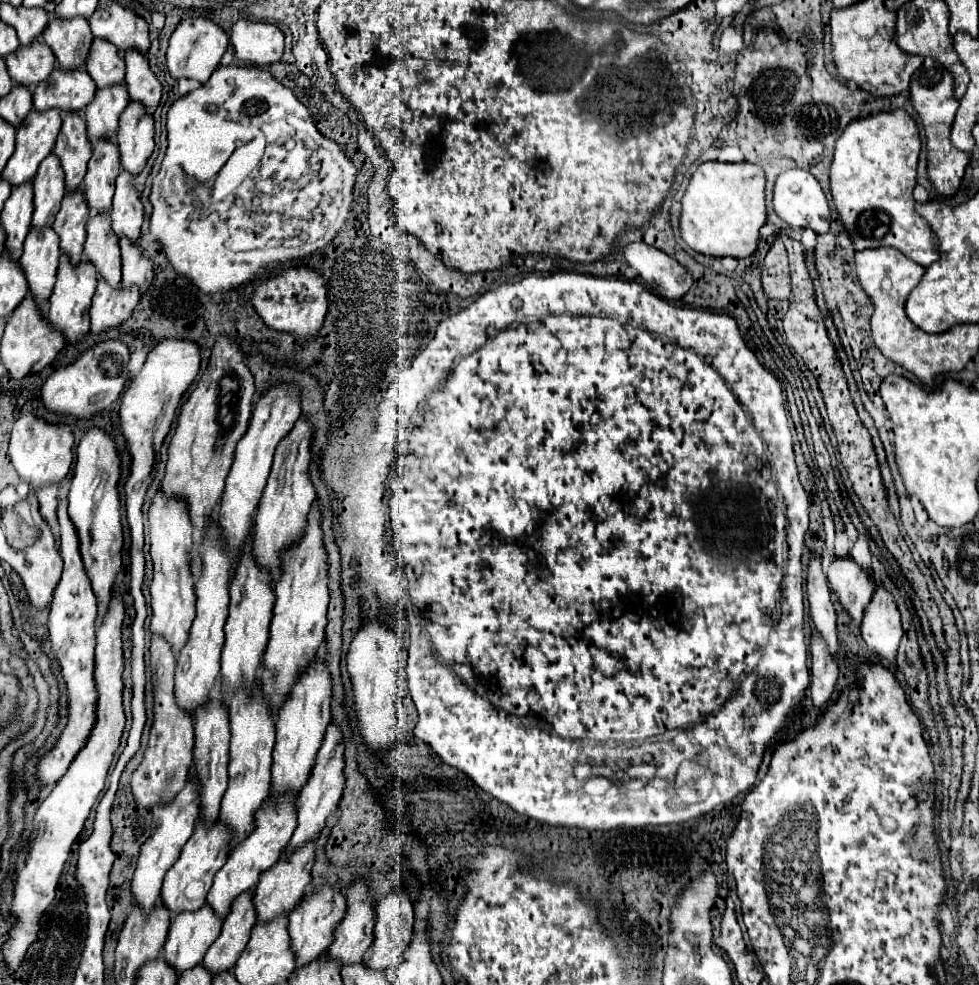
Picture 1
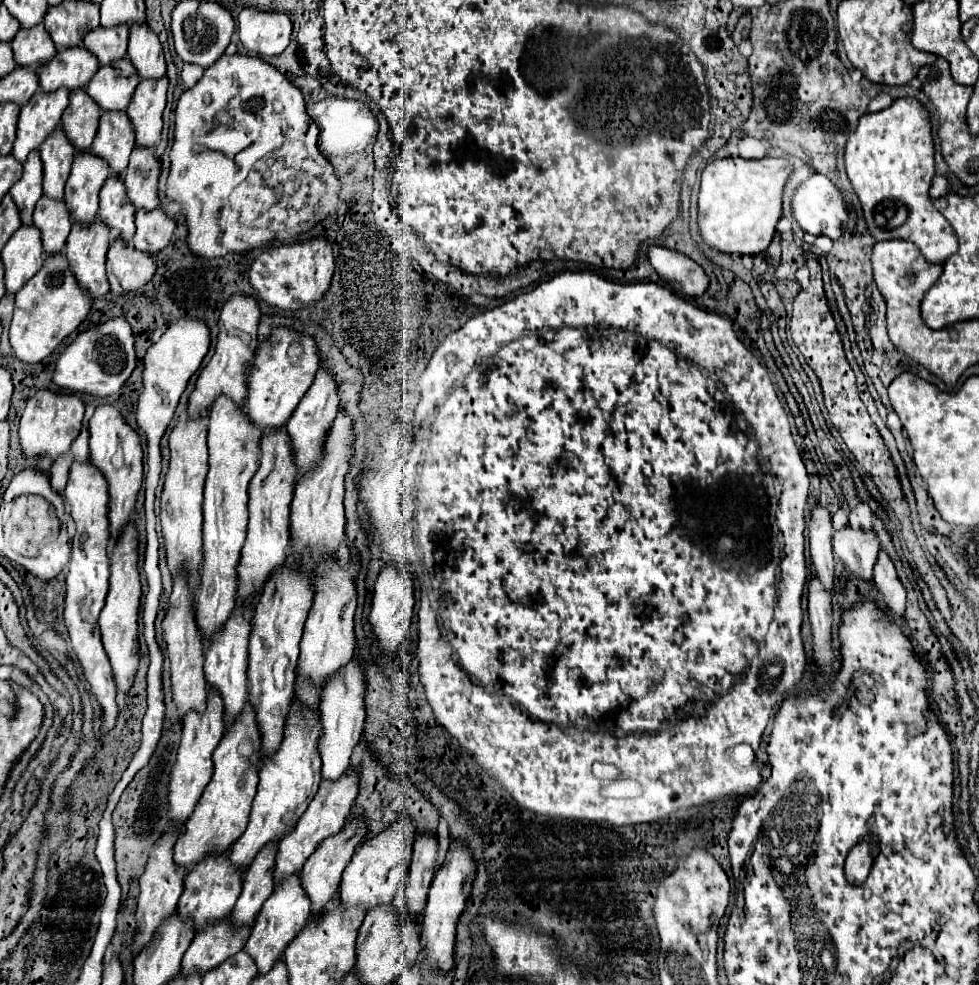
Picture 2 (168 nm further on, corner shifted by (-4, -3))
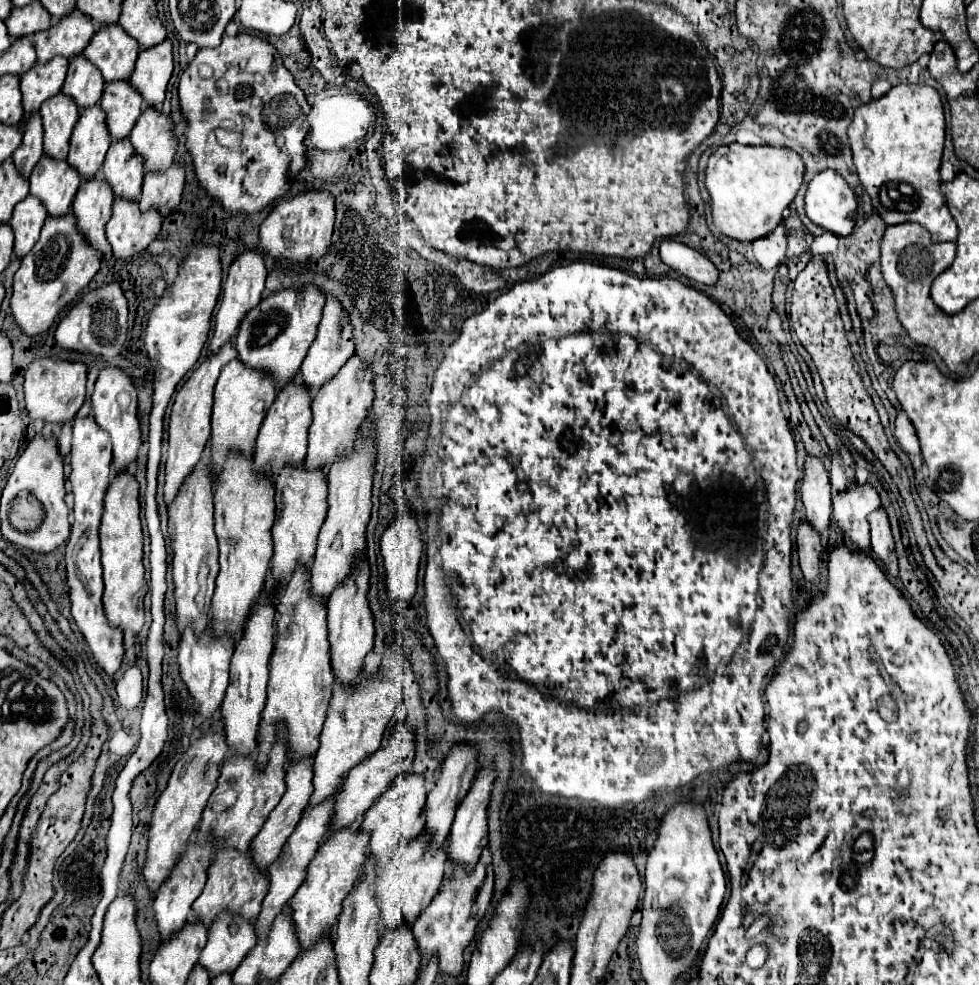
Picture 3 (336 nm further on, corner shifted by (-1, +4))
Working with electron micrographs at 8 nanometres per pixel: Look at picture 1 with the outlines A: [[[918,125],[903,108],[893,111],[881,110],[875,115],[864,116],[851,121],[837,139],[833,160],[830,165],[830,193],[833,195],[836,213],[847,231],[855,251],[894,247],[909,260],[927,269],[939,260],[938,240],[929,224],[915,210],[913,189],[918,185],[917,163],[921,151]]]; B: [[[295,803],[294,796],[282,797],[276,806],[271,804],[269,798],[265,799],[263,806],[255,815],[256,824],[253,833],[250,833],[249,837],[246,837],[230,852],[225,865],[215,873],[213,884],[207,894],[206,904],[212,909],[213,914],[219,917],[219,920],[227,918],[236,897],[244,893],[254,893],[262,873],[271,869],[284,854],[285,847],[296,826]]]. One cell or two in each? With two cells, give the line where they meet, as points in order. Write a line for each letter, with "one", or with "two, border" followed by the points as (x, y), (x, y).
A: one
B: one

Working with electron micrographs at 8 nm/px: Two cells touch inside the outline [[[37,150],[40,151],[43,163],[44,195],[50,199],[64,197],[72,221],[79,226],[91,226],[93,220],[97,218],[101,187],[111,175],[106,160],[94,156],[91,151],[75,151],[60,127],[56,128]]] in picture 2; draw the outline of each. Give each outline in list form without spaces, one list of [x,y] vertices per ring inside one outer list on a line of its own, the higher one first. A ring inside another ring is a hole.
[[[60,127],[56,128],[37,150],[43,163],[44,195],[50,199],[64,197],[65,183],[69,179],[76,153],[66,133]]]
[[[76,151],[64,199],[72,221],[79,226],[91,226],[97,218],[100,190],[109,175],[106,160],[91,151]]]

